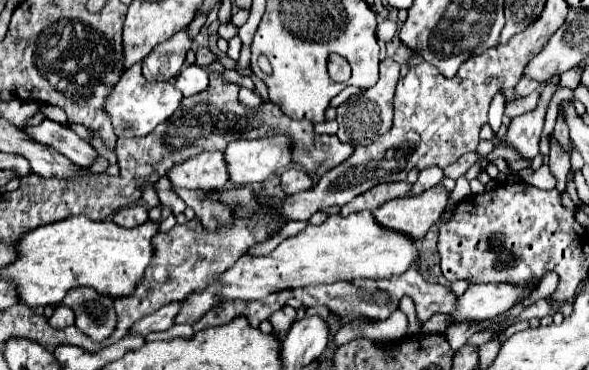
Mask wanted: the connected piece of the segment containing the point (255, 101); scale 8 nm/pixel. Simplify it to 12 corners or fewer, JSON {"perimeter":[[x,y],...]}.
{"perimeter":[[241,87],[239,103],[245,107],[261,107],[263,99]]}

